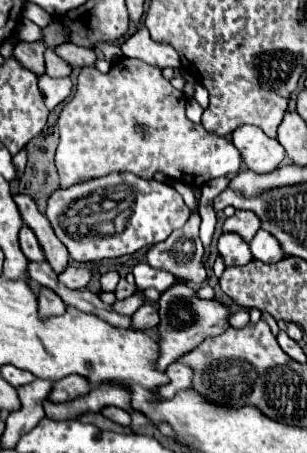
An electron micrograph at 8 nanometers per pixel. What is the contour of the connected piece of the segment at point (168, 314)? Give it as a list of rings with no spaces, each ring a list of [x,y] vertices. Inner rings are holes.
[[[184,283],[172,285],[162,293],[158,299],[158,313],[160,313],[160,359],[158,367],[164,371],[170,363],[180,359],[182,355],[190,353],[194,347],[198,347],[206,337],[220,335],[230,323],[228,323],[228,307],[218,299],[198,299],[194,295],[196,291]]]

